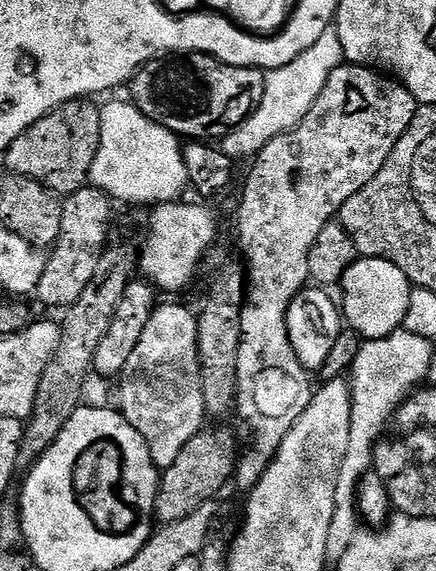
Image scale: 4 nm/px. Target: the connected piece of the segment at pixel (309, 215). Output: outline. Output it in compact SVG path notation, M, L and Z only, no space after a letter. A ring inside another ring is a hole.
M353 65L352 72L334 70L310 114L302 118L300 125L292 132L274 138L260 151L259 156L251 161L252 169L248 172L248 189L244 192L244 201L236 212L236 228L240 231L240 248L248 255L246 267L246 303L240 311L240 345L237 348L236 395L234 412L244 419L246 427L252 431L252 441L248 449L239 453L235 464L234 484L243 490L250 490L262 478L262 474L276 457L276 451L282 446L286 434L302 418L306 406L310 406L314 384L308 381L309 369L300 365L300 359L294 354L288 338L288 311L290 302L309 283L307 259L311 247L326 225L333 223L336 211L343 209L350 198L354 198L357 187L372 182L385 165L386 158L393 152L402 134L409 128L420 107L407 87L395 79L386 77L365 65ZM352 112L352 164L344 164L344 144L340 144L340 128Z

